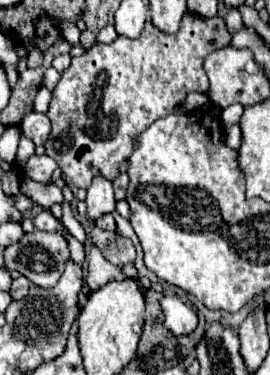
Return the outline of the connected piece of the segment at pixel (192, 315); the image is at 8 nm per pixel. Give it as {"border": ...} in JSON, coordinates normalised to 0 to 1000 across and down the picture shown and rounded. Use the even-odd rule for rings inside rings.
{"border":[[[607,789],[593,800],[593,816],[607,827],[607,864],[644,896],[689,896],[726,880],[733,869],[733,843],[726,832],[681,811],[659,789]]]}

